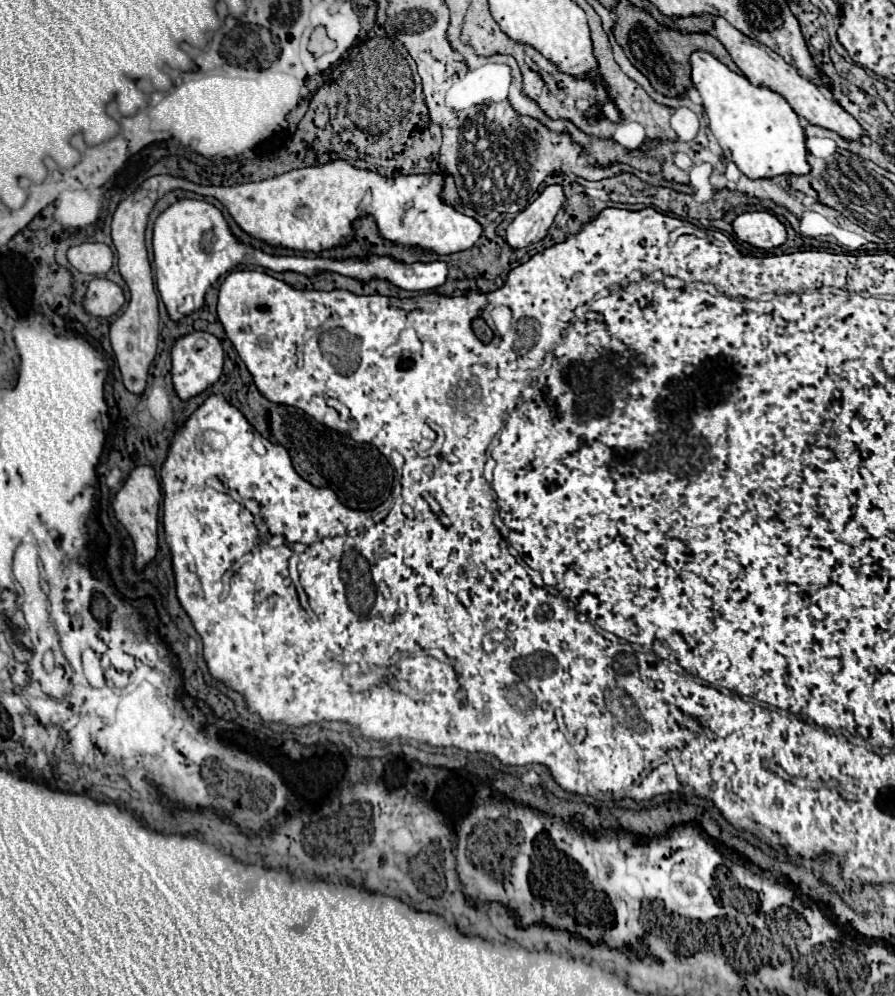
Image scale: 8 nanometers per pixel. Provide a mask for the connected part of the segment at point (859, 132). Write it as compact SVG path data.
M721 16L713 18L713 30L715 30L715 36L719 38L719 42L731 54L733 62L739 66L739 70L747 78L751 78L751 82L755 82L757 86L767 86L767 88L779 92L789 102L789 106L799 116L803 116L807 122L823 126L823 128L829 128L829 130L835 130L837 134L841 134L843 138L849 138L849 140L859 140L865 134L865 130L861 128L861 124L849 112L845 112L833 98L829 100L827 92L823 92L817 84L813 84L811 80L799 76L797 70L793 66L789 66L775 50L771 50L771 48L755 42L753 38L747 38L743 32L739 32L735 26L731 26Z

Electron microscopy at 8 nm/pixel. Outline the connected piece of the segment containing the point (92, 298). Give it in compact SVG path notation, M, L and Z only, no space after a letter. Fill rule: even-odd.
M99 276L89 282L83 306L93 316L111 316L123 306L123 302L123 290L115 282Z

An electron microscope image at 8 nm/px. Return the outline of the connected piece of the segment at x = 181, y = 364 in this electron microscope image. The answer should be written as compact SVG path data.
M203 330L189 332L181 338L177 338L171 348L171 356L173 356L173 368L171 368L173 386L179 394L179 398L183 398L183 400L203 392L211 384L215 384L223 372L223 348L213 334L203 332Z

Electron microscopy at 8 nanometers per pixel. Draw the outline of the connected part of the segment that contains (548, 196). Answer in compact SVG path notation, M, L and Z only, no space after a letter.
M549 184L525 210L521 210L507 228L507 242L511 248L523 248L545 238L555 214L563 204L561 184Z

